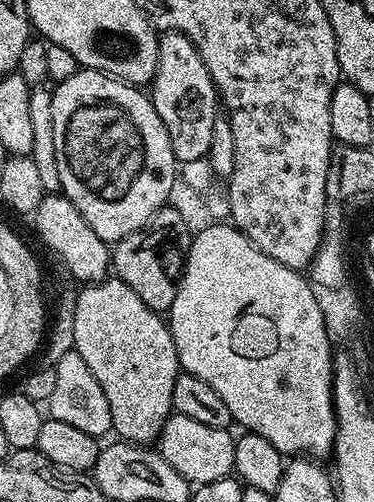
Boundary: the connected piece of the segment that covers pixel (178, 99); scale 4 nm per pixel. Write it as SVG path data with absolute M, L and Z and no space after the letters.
M165 31L159 35L157 69L154 79L149 84L149 98L157 109L157 117L161 117L161 125L165 125L165 133L169 133L169 145L173 145L176 160L184 164L206 159L209 144L213 142L213 121L220 110L221 103L213 77L209 77L209 69L205 69L205 61L201 61L201 53L197 53L197 45L193 45L189 37L176 31Z

